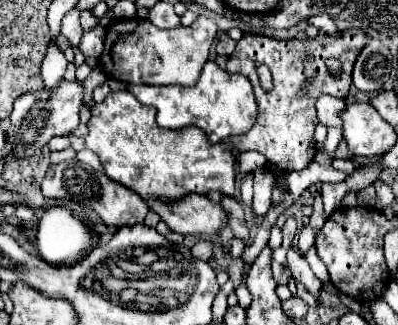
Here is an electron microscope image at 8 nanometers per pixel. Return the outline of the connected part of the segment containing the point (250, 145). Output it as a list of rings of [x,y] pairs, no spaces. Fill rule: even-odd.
[[[343,31],[339,35],[317,35],[315,39],[273,39],[259,33],[243,33],[243,37],[237,41],[235,51],[227,59],[227,71],[229,73],[241,73],[249,77],[259,115],[255,125],[243,133],[229,137],[231,145],[239,151],[257,151],[265,157],[265,169],[275,177],[279,185],[287,185],[287,175],[291,171],[305,169],[315,153],[317,145],[313,139],[313,131],[317,127],[317,115],[315,115],[315,101],[319,95],[327,93],[333,97],[347,97],[351,87],[351,71],[353,61],[357,59],[357,53],[365,47],[365,41],[369,37],[365,33],[353,33]],[[335,57],[341,63],[341,75],[333,75],[327,69],[327,59]],[[253,61],[261,61],[271,69],[273,75],[273,93],[265,93],[259,85],[259,79],[255,75]]]

